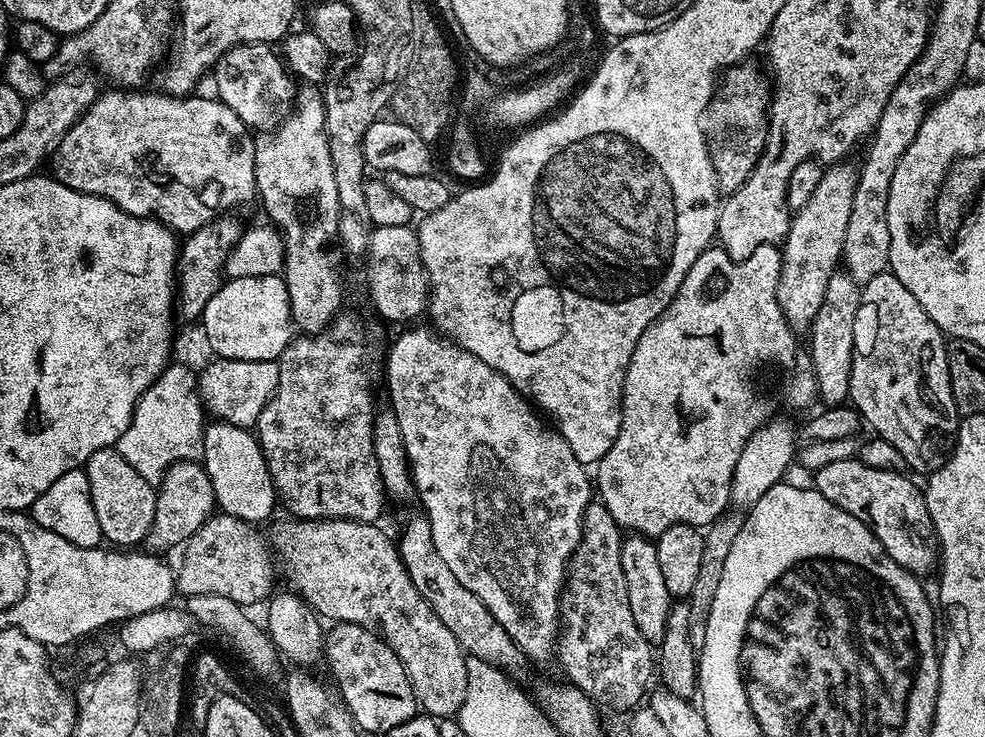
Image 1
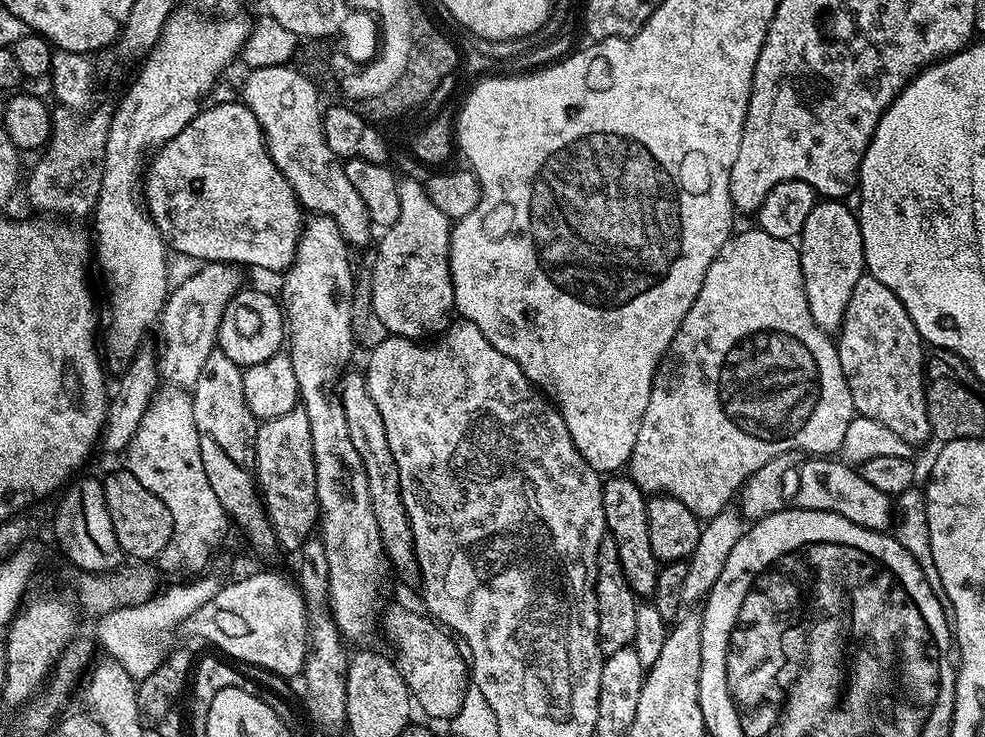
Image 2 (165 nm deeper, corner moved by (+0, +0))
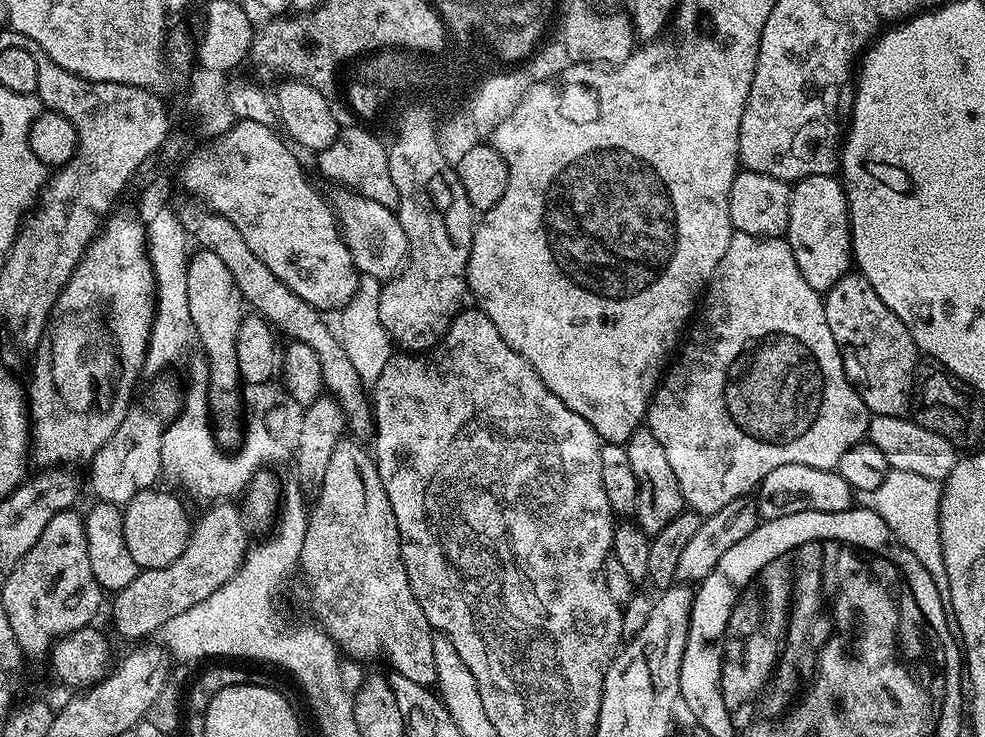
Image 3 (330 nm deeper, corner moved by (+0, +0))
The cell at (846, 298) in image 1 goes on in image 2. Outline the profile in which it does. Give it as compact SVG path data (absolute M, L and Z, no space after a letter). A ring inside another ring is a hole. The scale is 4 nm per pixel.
M821 199L810 212L798 237L800 265L806 290L806 302L810 306L810 318L818 322L820 329L829 334L839 333L846 306L850 306L850 294L858 278L866 275L862 230L857 213L836 200Z

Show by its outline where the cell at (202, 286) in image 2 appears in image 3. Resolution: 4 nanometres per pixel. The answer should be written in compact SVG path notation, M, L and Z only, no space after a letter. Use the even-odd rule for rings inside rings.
M164 384L161 388L153 390L152 408L136 407L129 407L122 426L118 426L118 430L114 430L110 442L106 442L106 446L102 446L102 450L98 450L98 454L93 456L90 461L90 467L92 467L92 492L96 495L95 499L97 501L106 504L119 504L121 506L129 504L136 494L153 487L157 483L156 479L162 476L164 430L166 422L171 421L182 407L181 393L176 393L170 385Z

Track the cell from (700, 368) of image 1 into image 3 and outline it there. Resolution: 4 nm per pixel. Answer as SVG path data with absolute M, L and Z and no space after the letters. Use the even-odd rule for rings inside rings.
M736 232L730 238L730 246L722 262L716 265L716 272L708 282L708 287L702 296L702 307L691 328L687 333L688 345L681 350L676 365L673 368L671 365L667 369L666 375L652 393L652 402L648 406L646 417L646 427L652 431L654 438L658 438L662 450L666 450L666 458L670 461L674 475L678 477L682 498L691 511L699 512L701 517L706 517L722 510L722 506L728 505L729 502L745 499L749 494L755 493L766 478L766 474L770 474L770 470L778 470L778 466L801 464L835 469L842 454L846 454L850 446L861 443L867 437L870 419L868 408L848 380L844 360L840 356L840 347L838 342L834 342L834 334L830 334L830 325L826 322L826 310L821 293L815 292L810 282L802 278L798 270L798 262L794 262L794 254L790 250L787 239L772 239Z

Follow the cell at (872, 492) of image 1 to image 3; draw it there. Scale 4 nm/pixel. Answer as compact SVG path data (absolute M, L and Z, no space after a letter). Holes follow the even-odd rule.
M787 464L786 466L778 466L778 470L770 470L770 474L766 474L766 478L755 493L754 503L761 521L766 521L799 512L845 512L847 508L853 507L854 493L850 482L846 482L846 478L842 478L842 474L838 471L831 468Z

